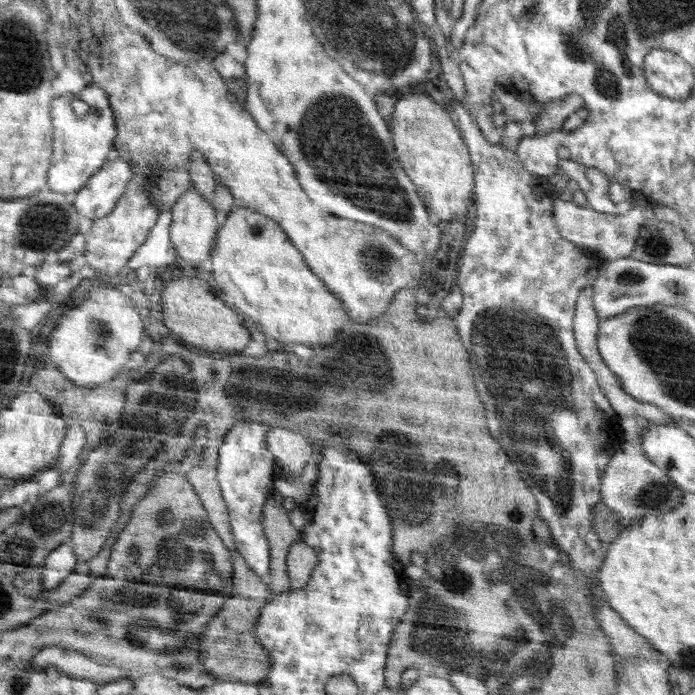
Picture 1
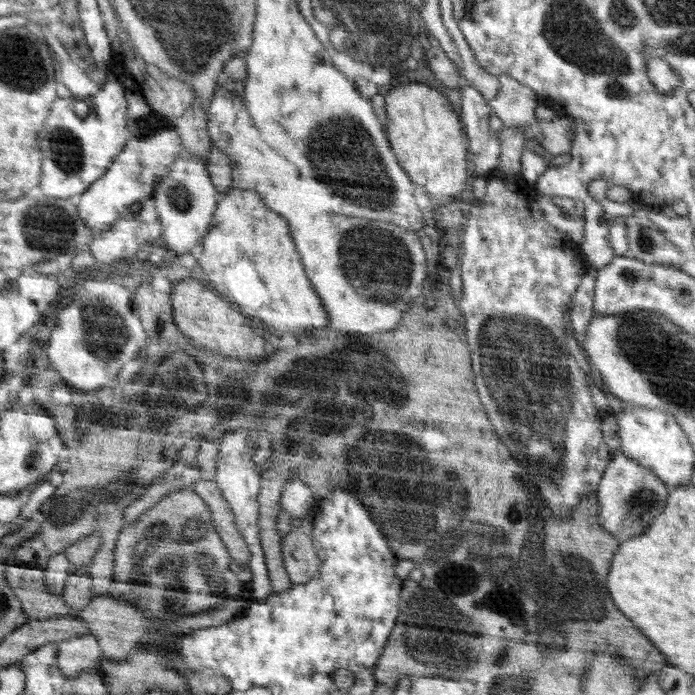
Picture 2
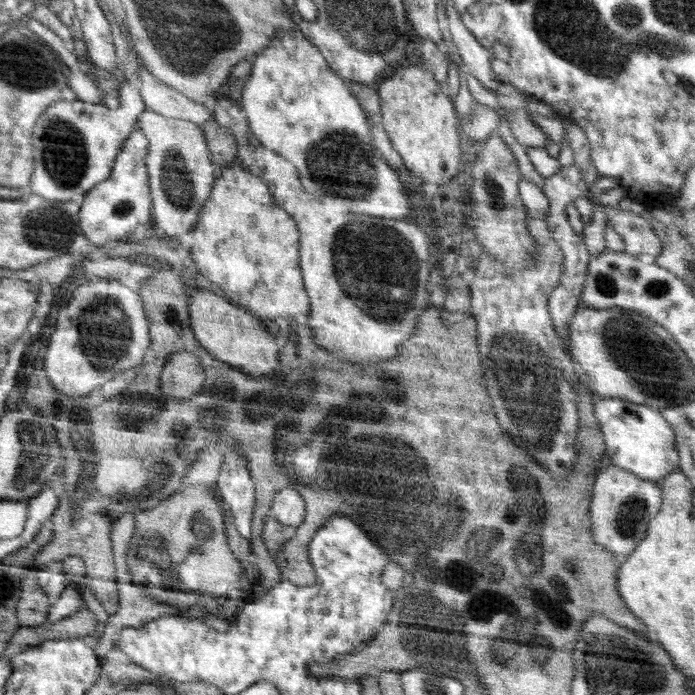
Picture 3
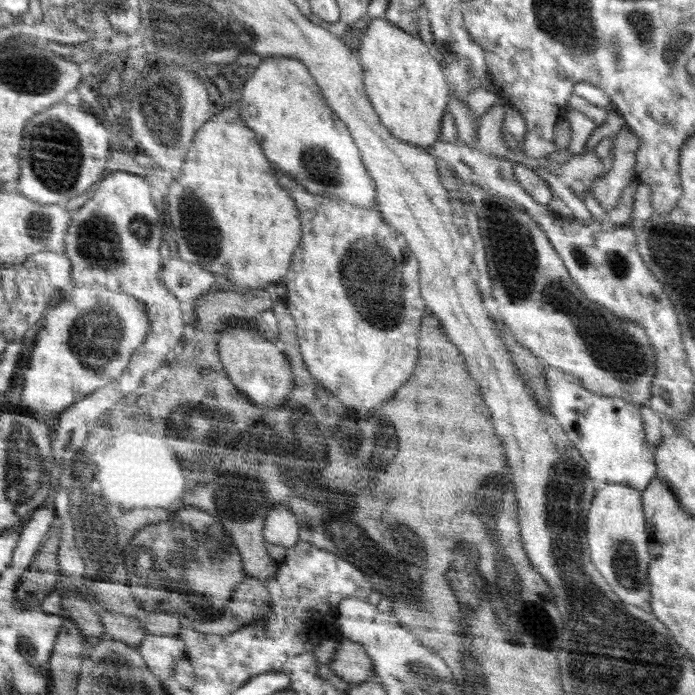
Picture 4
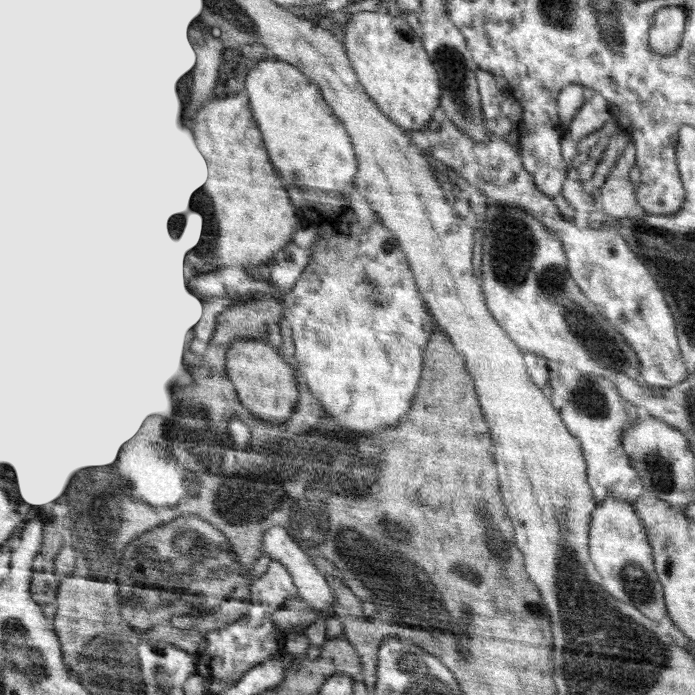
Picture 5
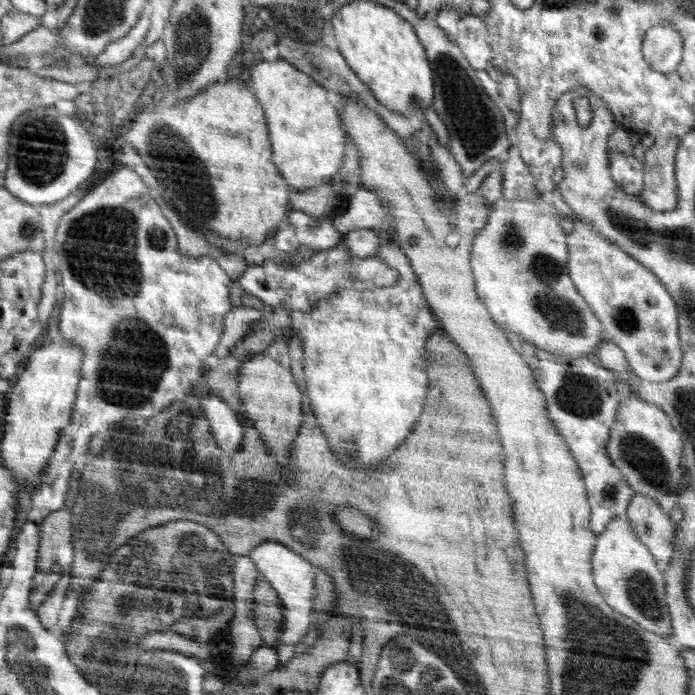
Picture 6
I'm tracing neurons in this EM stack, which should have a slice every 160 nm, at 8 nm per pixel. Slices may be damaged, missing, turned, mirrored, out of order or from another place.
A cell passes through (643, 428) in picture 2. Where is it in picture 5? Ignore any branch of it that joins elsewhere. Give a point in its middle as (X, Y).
(591, 407)

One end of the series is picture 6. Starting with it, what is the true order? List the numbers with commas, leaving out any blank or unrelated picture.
6, 5, 4, 3, 2, 1

